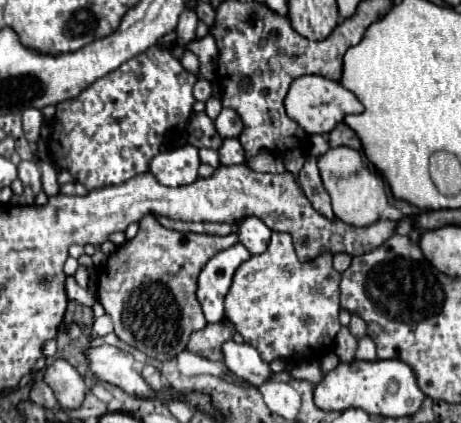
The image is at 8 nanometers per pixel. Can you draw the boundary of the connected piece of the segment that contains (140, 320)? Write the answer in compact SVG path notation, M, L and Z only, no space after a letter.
M145 215L139 221L137 235L109 255L107 267L97 281L99 303L113 319L115 335L123 343L159 361L173 359L181 353L189 335L207 325L195 297L197 275L217 251L235 243L235 233L223 237L179 233L165 229L153 215Z

